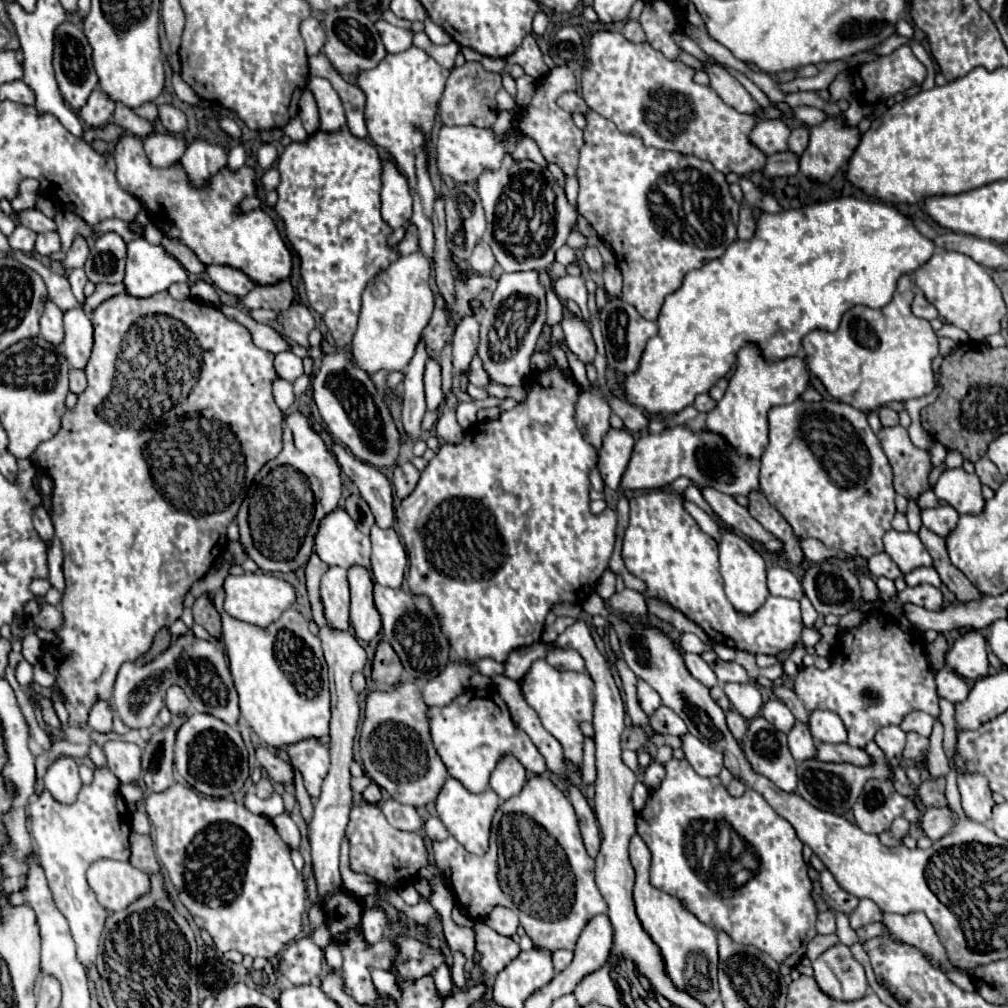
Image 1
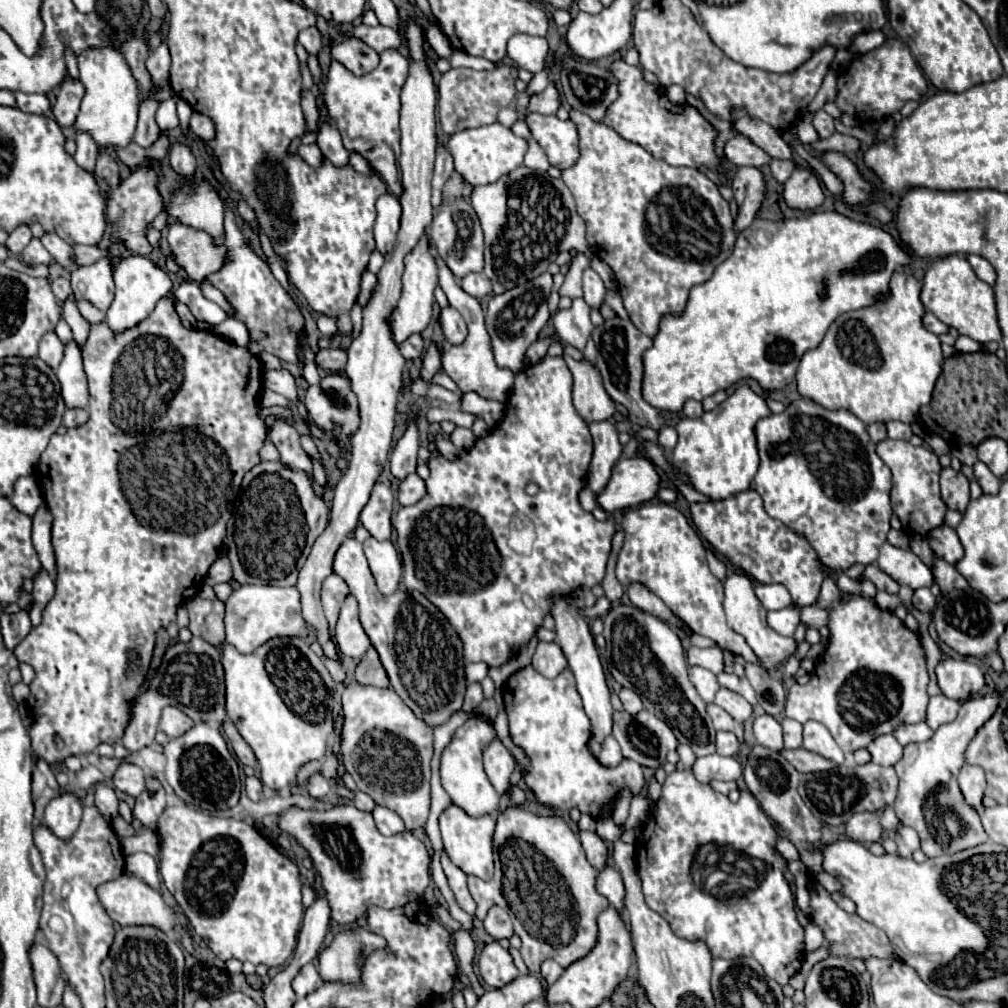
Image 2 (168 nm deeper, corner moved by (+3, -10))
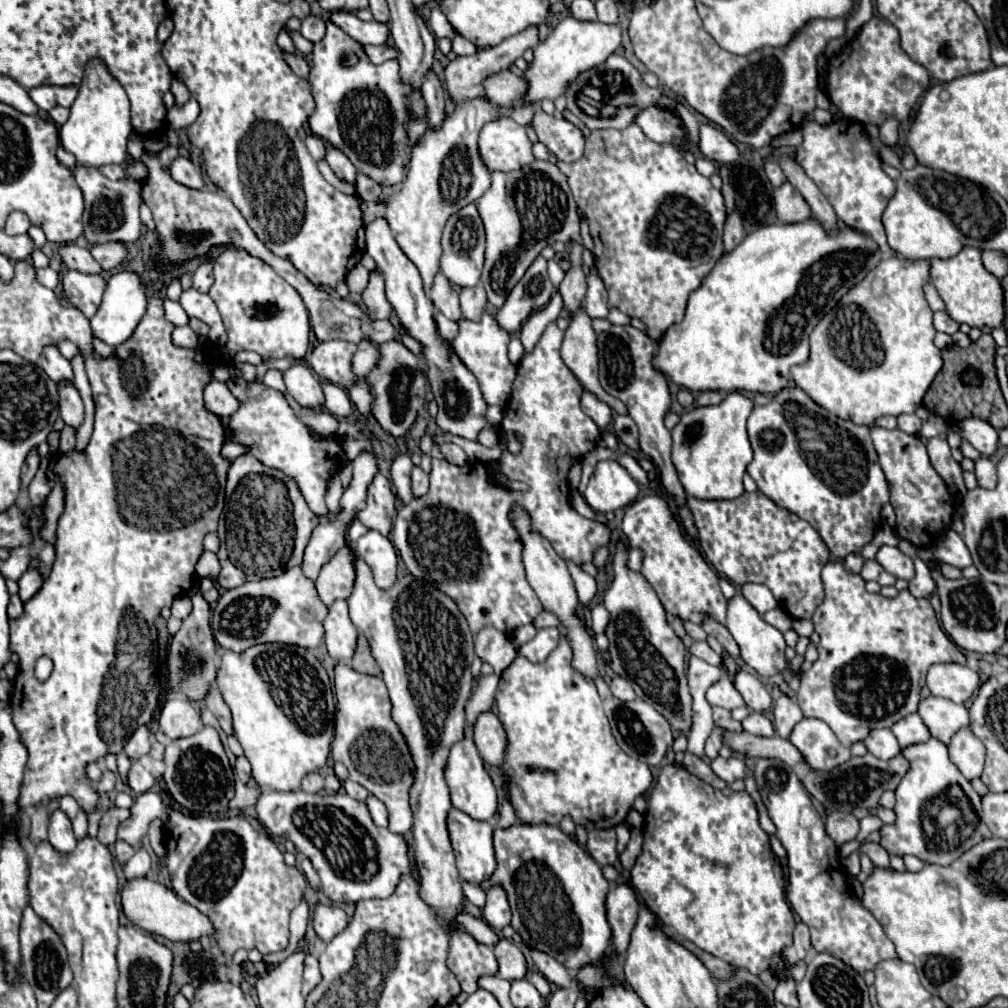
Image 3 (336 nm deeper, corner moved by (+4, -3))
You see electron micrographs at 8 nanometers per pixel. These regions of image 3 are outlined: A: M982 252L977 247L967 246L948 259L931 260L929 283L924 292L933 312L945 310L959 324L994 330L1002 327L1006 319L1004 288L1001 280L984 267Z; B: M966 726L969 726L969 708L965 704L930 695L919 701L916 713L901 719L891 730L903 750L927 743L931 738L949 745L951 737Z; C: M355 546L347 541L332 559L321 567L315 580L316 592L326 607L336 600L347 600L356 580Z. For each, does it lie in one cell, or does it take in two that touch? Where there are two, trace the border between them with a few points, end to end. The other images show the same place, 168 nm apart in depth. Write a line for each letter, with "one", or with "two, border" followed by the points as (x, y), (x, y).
A: two, border (929, 282), (937, 290), (945, 309)
B: two, border (917, 711), (923, 724), (931, 737)
C: one

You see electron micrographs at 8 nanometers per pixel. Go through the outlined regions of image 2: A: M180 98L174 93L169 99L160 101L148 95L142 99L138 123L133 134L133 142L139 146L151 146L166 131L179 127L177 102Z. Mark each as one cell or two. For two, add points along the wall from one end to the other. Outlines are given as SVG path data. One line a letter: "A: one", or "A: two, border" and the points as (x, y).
A: two, border (160, 101), (154, 118), (163, 133)

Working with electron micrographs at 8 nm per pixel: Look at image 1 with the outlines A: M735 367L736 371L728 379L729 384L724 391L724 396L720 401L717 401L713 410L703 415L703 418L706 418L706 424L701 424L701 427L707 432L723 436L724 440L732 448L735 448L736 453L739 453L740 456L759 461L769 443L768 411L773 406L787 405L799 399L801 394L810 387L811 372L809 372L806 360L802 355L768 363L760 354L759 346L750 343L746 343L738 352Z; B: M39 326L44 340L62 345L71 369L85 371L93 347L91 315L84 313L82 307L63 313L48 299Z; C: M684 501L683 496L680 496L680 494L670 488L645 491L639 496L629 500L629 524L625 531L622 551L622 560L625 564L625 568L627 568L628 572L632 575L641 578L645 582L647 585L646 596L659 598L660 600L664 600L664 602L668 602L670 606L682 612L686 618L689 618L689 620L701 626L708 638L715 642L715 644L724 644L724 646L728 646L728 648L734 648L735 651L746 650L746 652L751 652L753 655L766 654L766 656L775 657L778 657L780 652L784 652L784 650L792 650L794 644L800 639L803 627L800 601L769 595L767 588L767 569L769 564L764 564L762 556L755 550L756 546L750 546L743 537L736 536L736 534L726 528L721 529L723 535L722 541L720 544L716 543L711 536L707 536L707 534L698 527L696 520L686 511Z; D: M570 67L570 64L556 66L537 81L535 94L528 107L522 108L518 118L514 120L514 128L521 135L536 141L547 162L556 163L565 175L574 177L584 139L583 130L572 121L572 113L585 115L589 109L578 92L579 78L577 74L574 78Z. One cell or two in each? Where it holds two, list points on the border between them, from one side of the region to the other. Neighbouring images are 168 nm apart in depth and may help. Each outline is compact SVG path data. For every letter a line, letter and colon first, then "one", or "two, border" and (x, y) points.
A: one
B: two, border (63, 313), (64, 335), (61, 341), (62, 344)
C: two, border (719, 544), (718, 571), (727, 600), (738, 611), (749, 615), (757, 610), (769, 595)
D: two, border (577, 91), (565, 91), (556, 100), (556, 103), (571, 115)

